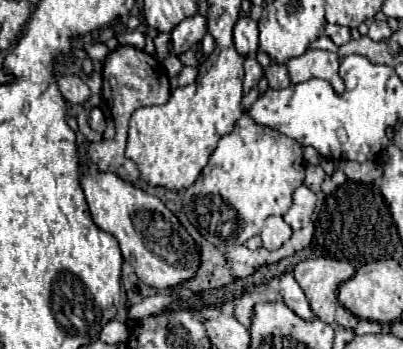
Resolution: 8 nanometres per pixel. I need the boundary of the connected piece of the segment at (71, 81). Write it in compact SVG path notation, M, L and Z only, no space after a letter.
M61 74L61 76L57 76L57 86L59 86L63 98L67 102L71 102L71 104L83 104L89 98L87 84L75 74Z

